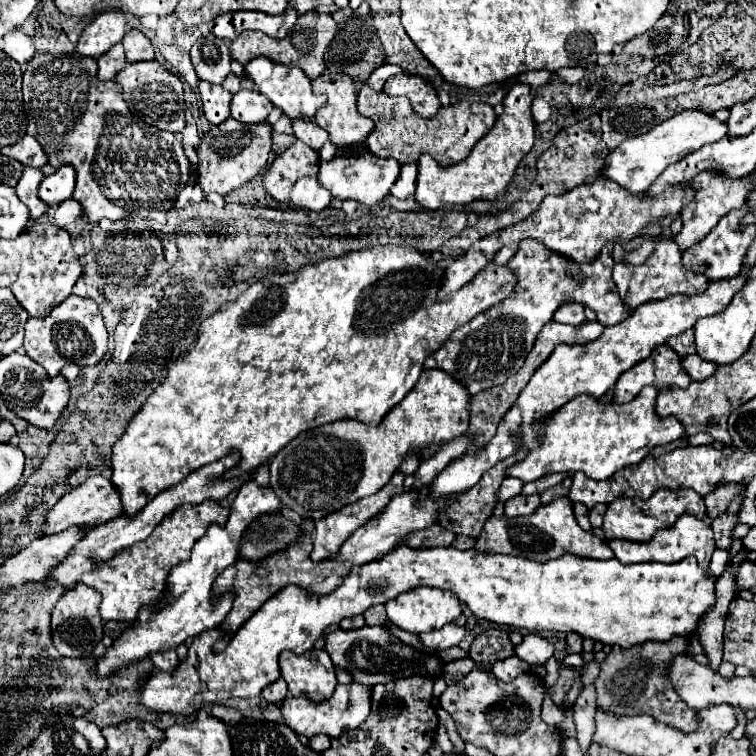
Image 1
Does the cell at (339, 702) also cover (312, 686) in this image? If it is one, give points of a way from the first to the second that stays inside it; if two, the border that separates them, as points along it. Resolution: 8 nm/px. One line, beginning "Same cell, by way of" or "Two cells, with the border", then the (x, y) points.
Two cells, with the border (288, 695), (294, 697), (307, 695), (311, 700), (314, 700), (314, 703), (321, 703), (333, 695), (338, 683)

